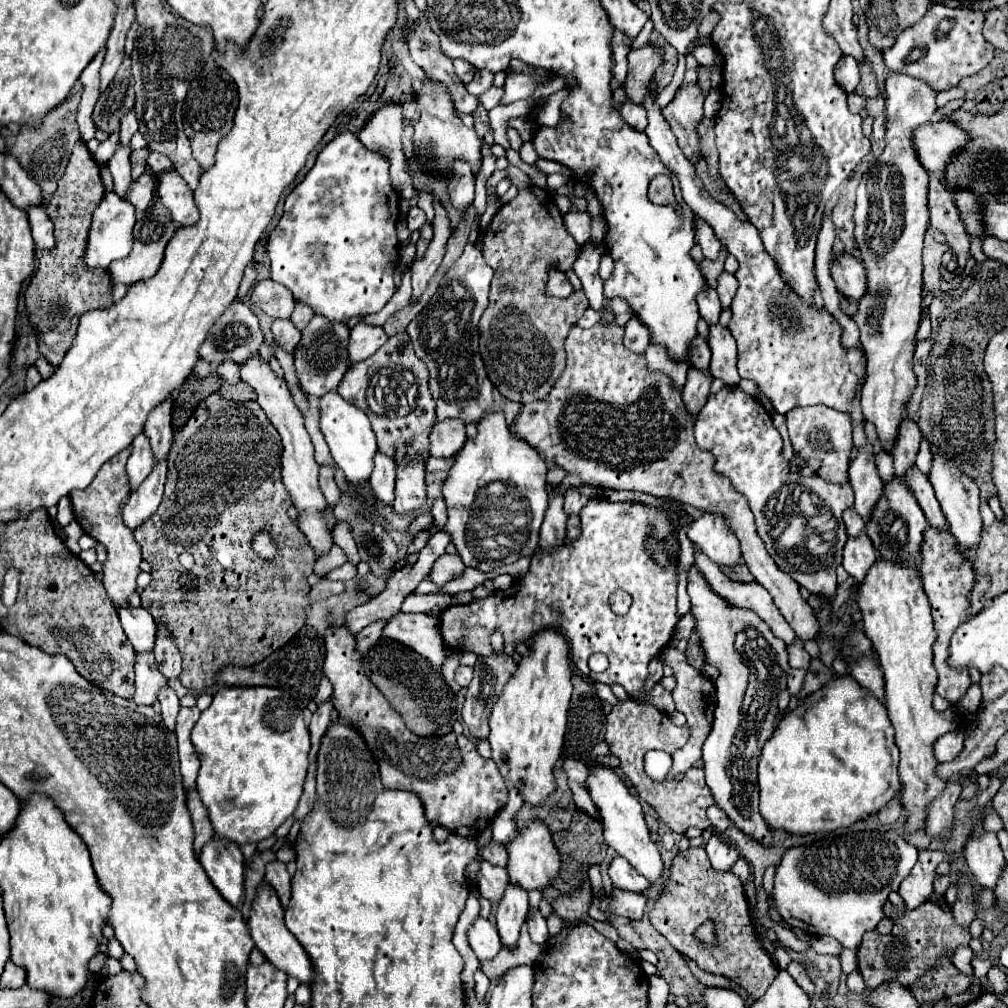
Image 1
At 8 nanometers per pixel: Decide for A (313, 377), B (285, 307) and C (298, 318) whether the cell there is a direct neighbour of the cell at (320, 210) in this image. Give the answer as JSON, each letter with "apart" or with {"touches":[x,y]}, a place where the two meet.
{"A":{"touches":[328,318]},"B":{"touches":[284,286]},"C":{"touches":[306,305]}}

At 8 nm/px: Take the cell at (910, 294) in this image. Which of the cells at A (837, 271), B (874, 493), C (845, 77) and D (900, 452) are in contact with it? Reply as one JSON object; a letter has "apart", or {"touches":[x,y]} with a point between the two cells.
{"A":{"touches":[866,279]},"B":{"touches":[863,384]},"C":"apart","D":{"touches":[897,433]}}

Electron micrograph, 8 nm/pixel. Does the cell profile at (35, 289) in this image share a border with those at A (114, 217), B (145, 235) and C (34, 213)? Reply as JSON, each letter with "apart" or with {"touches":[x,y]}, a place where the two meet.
{"A":{"touches":[88,237]},"B":{"touches":[110,276]},"C":{"touches":[52,231]}}

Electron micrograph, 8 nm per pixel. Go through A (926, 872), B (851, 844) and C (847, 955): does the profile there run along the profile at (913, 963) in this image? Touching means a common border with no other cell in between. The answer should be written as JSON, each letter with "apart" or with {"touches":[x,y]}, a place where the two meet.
{"A":{"touches":[917,906]},"B":{"touches":[862,937]},"C":{"touches":[856,960]}}

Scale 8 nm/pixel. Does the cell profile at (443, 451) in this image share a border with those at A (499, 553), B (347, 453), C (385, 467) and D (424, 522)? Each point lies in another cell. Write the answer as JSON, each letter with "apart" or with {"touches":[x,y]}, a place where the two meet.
{"A":{"touches":[461,446]},"B":"apart","C":"apart","D":"apart"}

